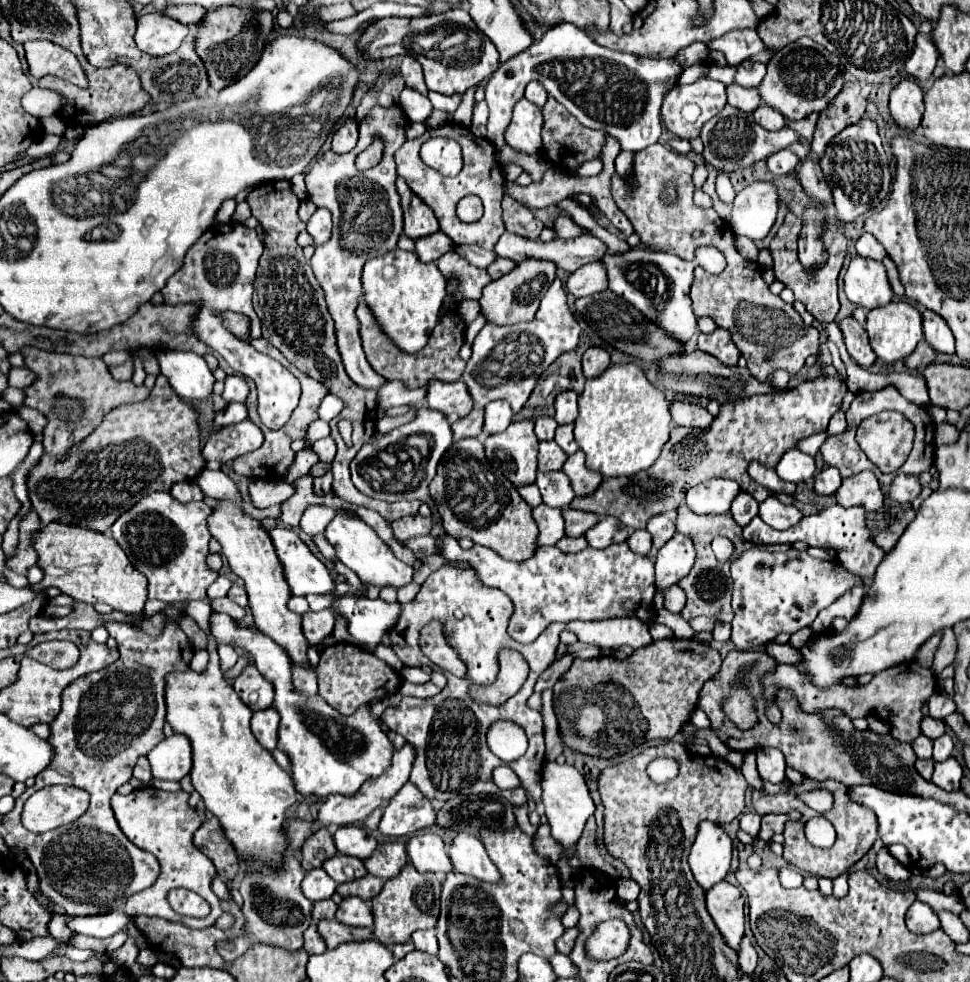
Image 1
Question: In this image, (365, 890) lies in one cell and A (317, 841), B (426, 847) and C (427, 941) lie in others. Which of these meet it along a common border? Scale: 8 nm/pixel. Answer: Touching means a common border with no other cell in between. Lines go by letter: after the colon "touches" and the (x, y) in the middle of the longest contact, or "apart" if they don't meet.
A: apart
B: apart
C: apart

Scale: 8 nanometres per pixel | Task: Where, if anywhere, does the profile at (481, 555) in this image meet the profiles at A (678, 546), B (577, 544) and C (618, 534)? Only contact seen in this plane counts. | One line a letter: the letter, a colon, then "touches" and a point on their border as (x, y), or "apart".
A: touches (654, 585)
B: touches (569, 552)
C: touches (607, 546)

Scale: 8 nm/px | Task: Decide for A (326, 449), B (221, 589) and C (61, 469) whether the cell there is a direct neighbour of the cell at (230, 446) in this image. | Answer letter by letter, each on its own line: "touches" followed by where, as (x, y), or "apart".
A: apart
B: apart
C: touches (203, 457)

